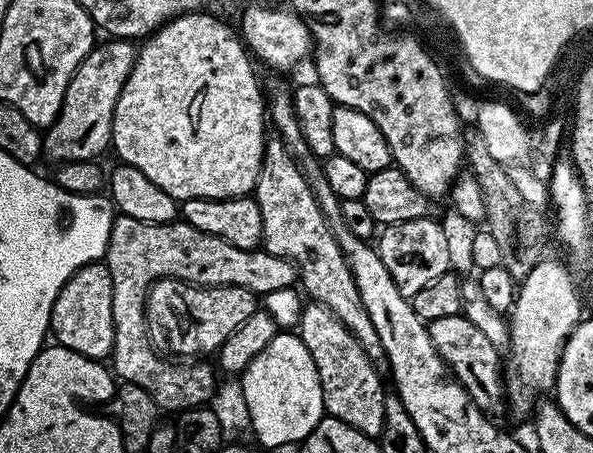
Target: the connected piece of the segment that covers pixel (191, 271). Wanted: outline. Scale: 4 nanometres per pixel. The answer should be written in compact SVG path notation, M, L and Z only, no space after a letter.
M124 216L113 219L113 227L109 233L109 247L105 250L103 259L111 272L111 284L113 285L113 327L115 328L115 340L113 341L113 353L111 355L111 370L121 382L139 384L157 401L162 411L173 410L180 412L190 410L192 406L206 405L213 394L213 370L209 366L176 366L165 358L160 358L158 351L150 341L150 333L146 327L146 298L149 289L157 279L177 278L179 281L194 284L194 286L231 286L239 285L252 290L258 296L264 296L276 289L287 289L298 281L299 270L294 263L287 258L280 258L267 253L263 248L244 250L235 248L235 244L227 244L219 236L211 236L199 232L192 224L184 220L174 220L155 224L144 222Z

